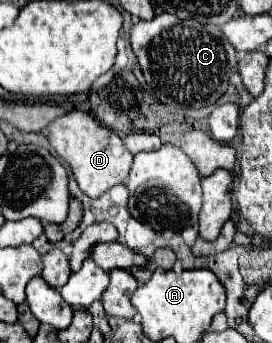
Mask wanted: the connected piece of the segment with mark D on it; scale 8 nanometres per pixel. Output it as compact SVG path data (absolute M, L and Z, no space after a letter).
M72 111L54 119L48 127L48 141L72 167L80 189L88 197L100 197L110 187L124 183L132 167L132 153L124 147L124 141L114 131L108 131L108 127L96 123L84 111Z

